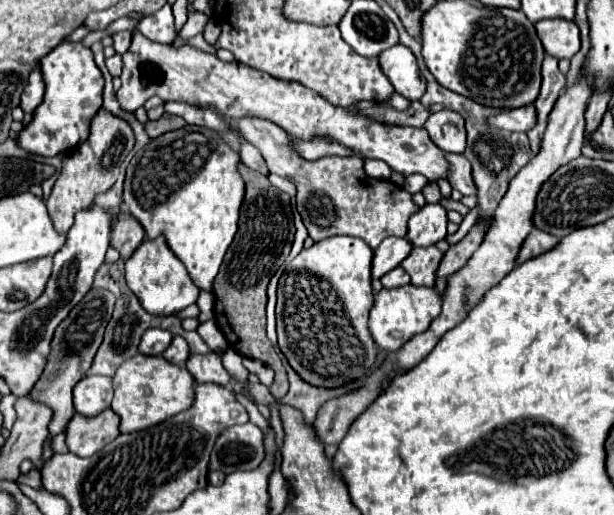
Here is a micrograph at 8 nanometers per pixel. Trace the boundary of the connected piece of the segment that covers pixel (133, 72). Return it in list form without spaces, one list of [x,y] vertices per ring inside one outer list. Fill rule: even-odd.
[[[134,32],[132,46],[122,58],[124,74],[120,76],[122,86],[116,92],[116,100],[126,112],[136,112],[150,96],[160,96],[162,100],[178,100],[192,106],[208,102],[218,112],[234,120],[244,116],[272,120],[292,138],[308,140],[314,136],[330,136],[336,142],[356,150],[362,158],[384,160],[402,176],[422,174],[428,178],[428,182],[448,178],[448,160],[444,158],[444,152],[430,140],[424,128],[378,124],[358,116],[354,110],[332,106],[314,90],[308,90],[296,82],[280,82],[240,62],[222,62],[214,54],[206,54],[192,46],[176,48],[170,44],[158,44],[138,32]]]

